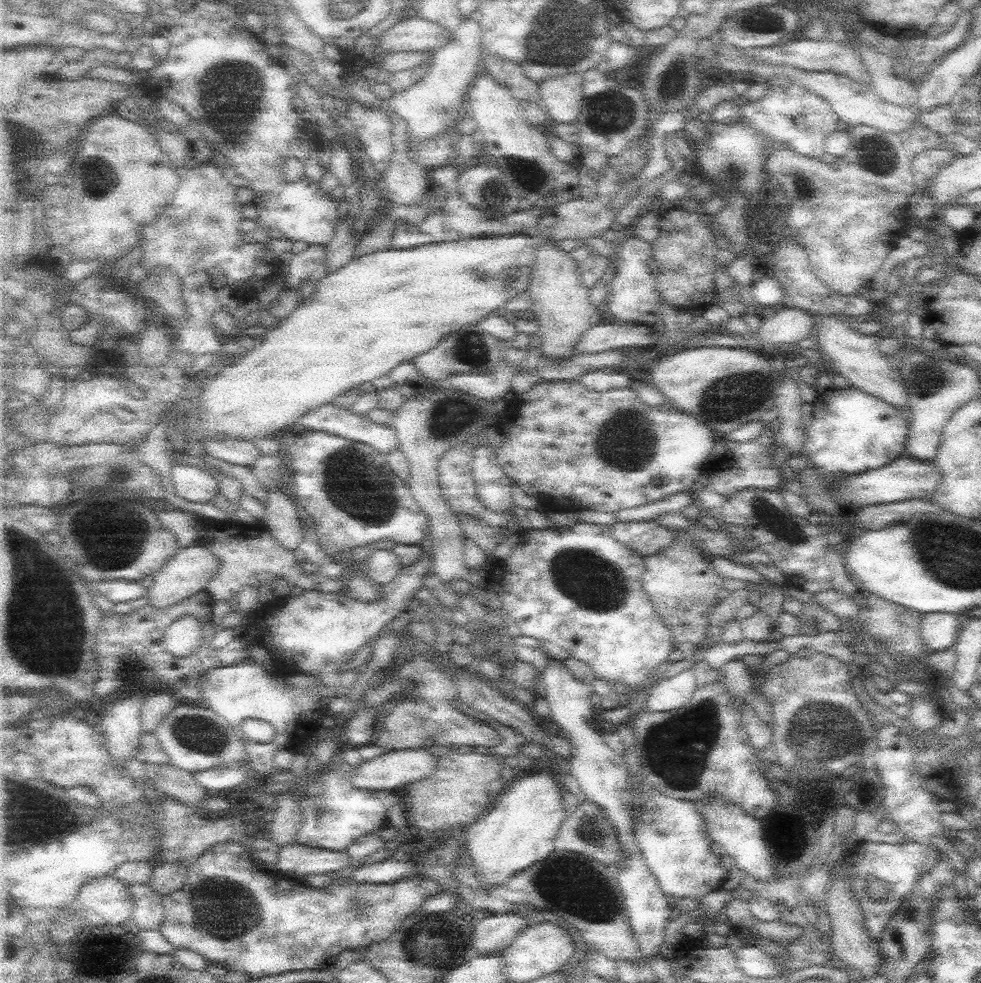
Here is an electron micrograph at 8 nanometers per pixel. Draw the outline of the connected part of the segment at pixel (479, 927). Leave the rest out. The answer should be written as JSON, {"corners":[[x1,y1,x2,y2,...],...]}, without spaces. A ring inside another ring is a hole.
{"corners":[[513,911,482,918,475,923,469,944,482,957,504,952,528,926,529,921]]}

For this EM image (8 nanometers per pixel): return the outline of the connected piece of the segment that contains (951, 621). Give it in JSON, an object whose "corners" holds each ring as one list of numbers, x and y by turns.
{"corners":[[924,614,920,625,924,647,930,654,954,645,963,628,958,614]]}

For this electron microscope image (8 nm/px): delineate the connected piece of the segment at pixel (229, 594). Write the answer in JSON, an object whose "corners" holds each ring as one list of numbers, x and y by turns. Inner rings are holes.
{"corners":[[203,519,205,520,204,532,198,543,212,552,220,562,220,569,216,571,216,575,206,588,216,601,231,602,232,598,238,596,245,586,259,587,266,582,274,584,274,580,278,578,286,579,290,586,299,586,304,590,333,593,345,589,340,588,340,586,346,586,346,582,340,582,341,578,330,578,328,575,316,571,304,572,302,563,295,559,293,551,281,546,273,538,272,531,264,529,258,524,248,525,236,521,217,522,213,519]]}

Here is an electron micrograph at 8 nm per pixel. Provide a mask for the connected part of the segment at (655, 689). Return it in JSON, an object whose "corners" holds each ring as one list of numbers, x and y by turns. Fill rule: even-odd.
{"corners":[[690,667,662,681,651,682,642,696,648,700,648,711,668,712,688,704,697,690,695,674]]}

